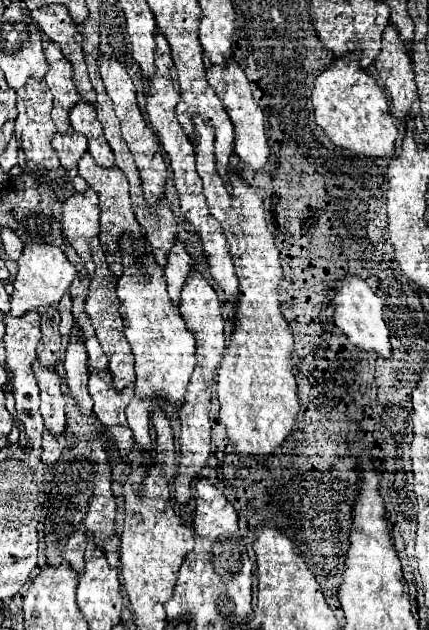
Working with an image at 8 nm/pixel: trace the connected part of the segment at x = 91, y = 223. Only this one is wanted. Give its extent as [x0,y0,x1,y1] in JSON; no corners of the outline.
[63,189,99,278]

